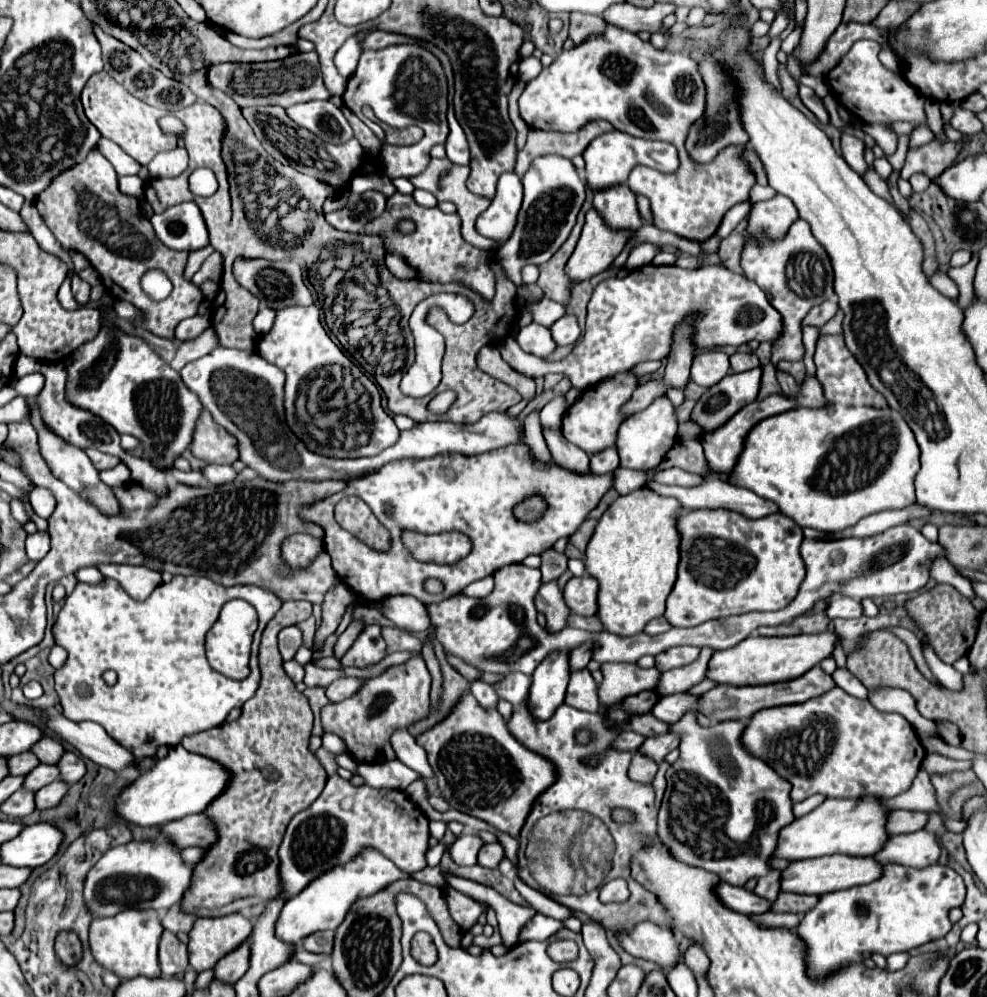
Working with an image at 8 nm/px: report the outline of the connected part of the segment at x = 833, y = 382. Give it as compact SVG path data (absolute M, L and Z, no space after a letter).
M819 336L817 348L815 348L815 366L819 382L825 388L825 398L833 404L845 404L845 406L873 406L873 408L889 408L887 400L871 388L865 370L859 366L855 356L847 350L843 336Z

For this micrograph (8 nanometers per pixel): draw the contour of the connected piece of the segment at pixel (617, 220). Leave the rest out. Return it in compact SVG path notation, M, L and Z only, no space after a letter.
M627 184L611 186L595 194L593 208L603 216L605 224L613 230L631 230L635 234L641 228L641 216L637 210L637 196Z

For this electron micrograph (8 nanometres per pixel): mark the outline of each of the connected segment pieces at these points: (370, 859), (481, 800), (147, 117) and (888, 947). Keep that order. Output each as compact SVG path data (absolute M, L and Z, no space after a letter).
M367 848L355 860L347 862L345 866L325 872L323 876L315 878L301 894L289 898L277 918L275 936L279 940L283 940L285 944L295 946L295 944L301 944L313 932L335 930L341 924L341 920L345 918L349 906L357 898L371 896L373 892L379 892L385 886L389 886L391 882L401 880L401 878L409 878L409 874L401 872L389 858L381 856L377 850Z
M471 692L457 700L441 724L435 724L415 740L425 748L439 790L449 806L485 820L513 838L519 836L539 794L557 776L551 760L517 742L497 708L481 708Z
M97 72L87 80L83 88L83 108L85 116L95 128L99 128L101 136L119 144L139 164L147 164L153 160L155 154L171 150L171 138L165 136L159 127L159 116L163 116L161 110L155 110L157 116L151 116L151 106L129 94L107 72Z
M887 864L883 878L871 884L827 892L819 896L817 906L803 916L797 928L809 946L809 976L823 978L847 964L861 962L861 952L891 956L941 938L953 926L949 910L961 906L963 900L963 878L953 868L939 864L927 868Z

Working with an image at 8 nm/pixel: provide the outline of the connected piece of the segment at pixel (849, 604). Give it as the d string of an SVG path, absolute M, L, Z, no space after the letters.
M833 596L825 608L829 620L835 618L859 618L861 616L861 602L847 598L847 596Z

